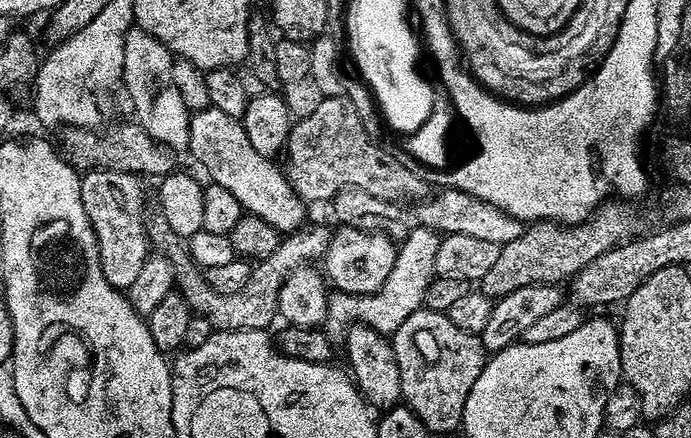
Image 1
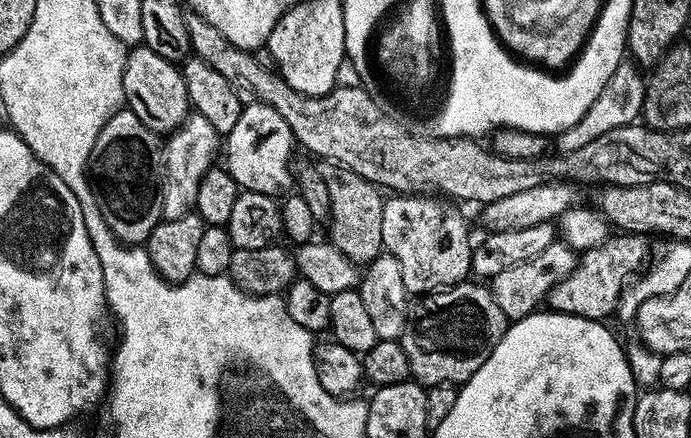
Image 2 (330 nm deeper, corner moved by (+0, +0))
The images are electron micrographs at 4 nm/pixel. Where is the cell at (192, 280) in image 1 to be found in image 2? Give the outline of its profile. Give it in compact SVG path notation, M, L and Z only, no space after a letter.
M324 162L319 165L319 170L326 182L326 190L330 190L332 219L326 224L326 228L328 228L327 239L357 266L367 265L369 260L380 255L384 247L382 242L382 210L384 209L385 197L382 195L381 189L377 185L371 184L366 178L354 174L354 170L342 167L341 164Z

